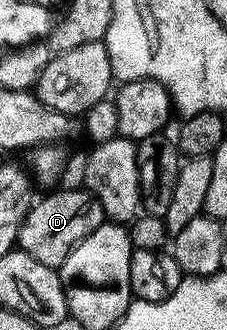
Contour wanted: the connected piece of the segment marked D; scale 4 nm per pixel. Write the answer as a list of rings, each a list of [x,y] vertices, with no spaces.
[[[80,188],[81,190],[59,189],[52,191],[57,191],[57,193],[42,198],[36,206],[33,204],[25,212],[18,238],[19,248],[23,252],[38,259],[38,263],[55,270],[59,270],[70,255],[70,251],[74,251],[74,247],[78,243],[82,243],[82,239],[86,239],[86,235],[90,235],[90,231],[94,231],[106,221],[98,199],[91,193],[83,188]]]

